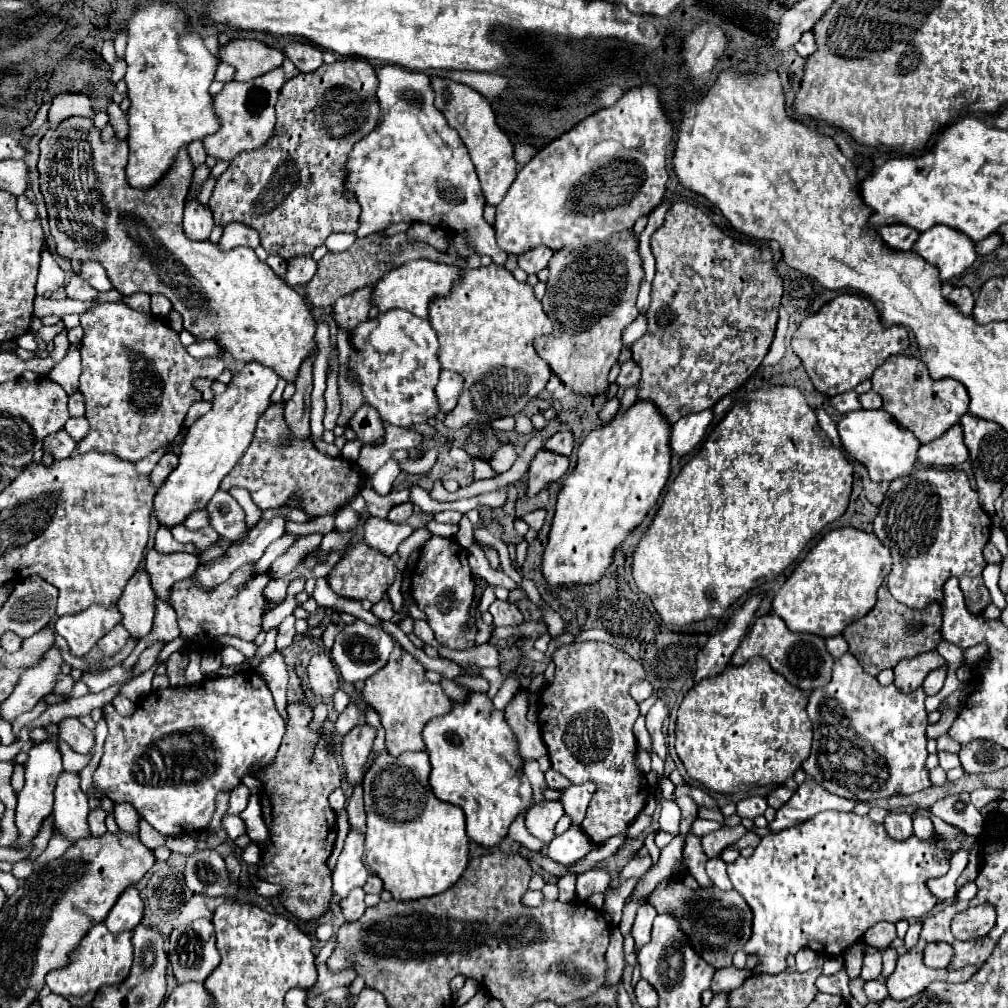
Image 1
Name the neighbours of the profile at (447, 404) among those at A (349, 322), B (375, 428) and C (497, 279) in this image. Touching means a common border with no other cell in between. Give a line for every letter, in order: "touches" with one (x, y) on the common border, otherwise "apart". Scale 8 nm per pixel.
A: apart
B: apart
C: touches (463, 384)

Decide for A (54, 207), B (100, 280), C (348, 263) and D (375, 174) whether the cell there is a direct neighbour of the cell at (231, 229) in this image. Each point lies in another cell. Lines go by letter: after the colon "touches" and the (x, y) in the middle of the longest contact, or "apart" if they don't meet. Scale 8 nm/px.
A: touches (234, 246)
B: apart
C: apart
D: apart

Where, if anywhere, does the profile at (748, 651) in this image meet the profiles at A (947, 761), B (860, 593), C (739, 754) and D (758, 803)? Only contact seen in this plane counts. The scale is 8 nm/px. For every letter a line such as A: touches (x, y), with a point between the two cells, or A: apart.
A: apart
B: touches (797, 631)
C: touches (774, 671)
D: apart

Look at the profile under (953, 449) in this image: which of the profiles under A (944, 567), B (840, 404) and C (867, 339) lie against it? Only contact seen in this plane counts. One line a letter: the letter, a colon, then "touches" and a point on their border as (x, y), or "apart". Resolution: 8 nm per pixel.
A: touches (941, 467)
B: apart
C: apart

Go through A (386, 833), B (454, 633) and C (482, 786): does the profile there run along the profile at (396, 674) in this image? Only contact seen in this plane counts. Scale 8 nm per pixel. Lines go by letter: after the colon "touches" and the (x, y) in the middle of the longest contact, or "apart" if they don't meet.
A: touches (403, 751)
B: apart
C: touches (430, 719)

